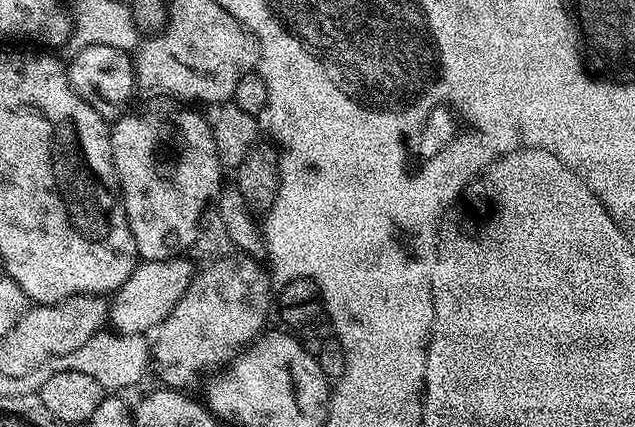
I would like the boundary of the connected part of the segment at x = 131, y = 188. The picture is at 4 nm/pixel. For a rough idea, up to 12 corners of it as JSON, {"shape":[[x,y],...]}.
{"shape":[[199,110],[121,114],[112,164],[136,254],[183,256],[222,186]]}

